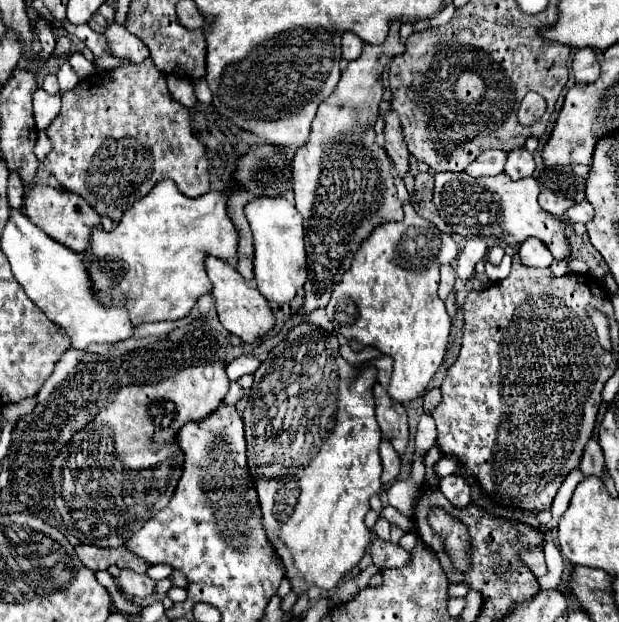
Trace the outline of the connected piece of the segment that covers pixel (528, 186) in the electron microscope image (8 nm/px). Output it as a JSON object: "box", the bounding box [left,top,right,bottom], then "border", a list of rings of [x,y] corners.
{"box":[433,171,587,273],"border":[[[465,171],[435,173],[433,203],[453,233],[463,237],[495,235],[509,245],[519,245],[519,241],[525,241],[527,237],[537,237],[545,241],[545,245],[549,245],[549,251],[553,253],[555,259],[569,259],[571,273],[587,273],[587,265],[573,263],[569,255],[563,223],[541,209],[537,195],[539,195],[539,185],[533,177],[513,181],[505,173],[495,177],[471,177]]]}

